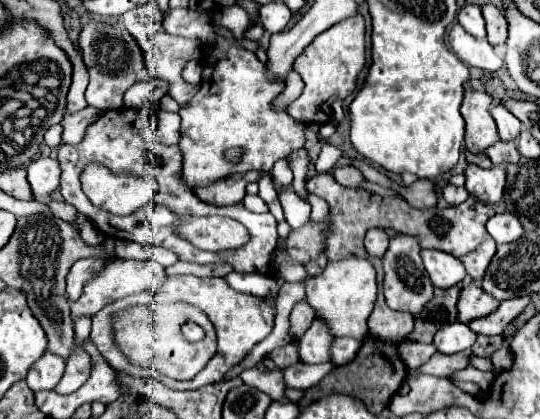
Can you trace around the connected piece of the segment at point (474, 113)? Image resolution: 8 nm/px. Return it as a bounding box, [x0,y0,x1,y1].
[461,86,499,152]

